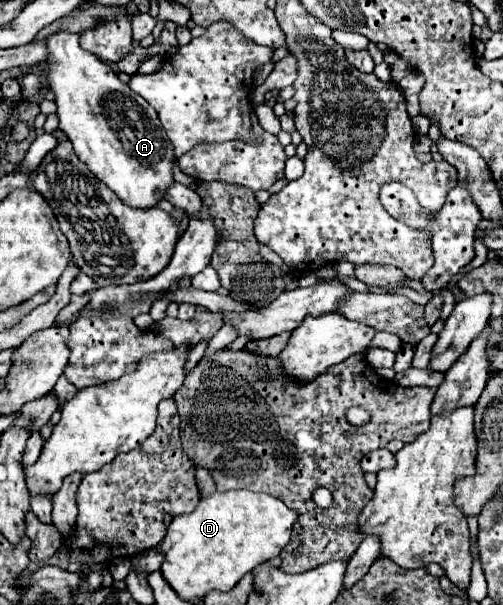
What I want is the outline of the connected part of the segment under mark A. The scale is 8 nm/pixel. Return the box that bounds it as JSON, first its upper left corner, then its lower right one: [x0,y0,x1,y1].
[47,32,175,208]

